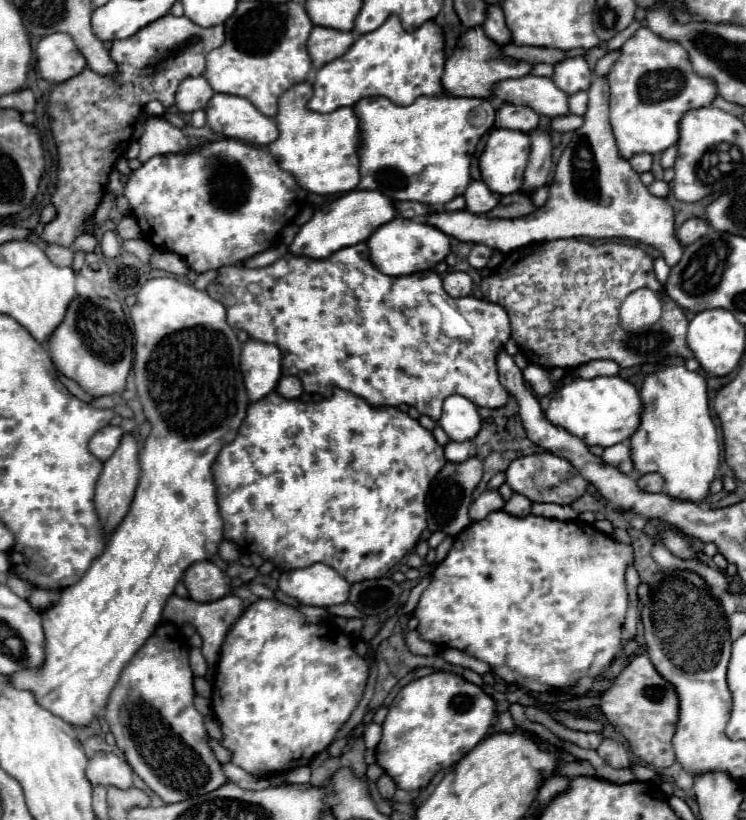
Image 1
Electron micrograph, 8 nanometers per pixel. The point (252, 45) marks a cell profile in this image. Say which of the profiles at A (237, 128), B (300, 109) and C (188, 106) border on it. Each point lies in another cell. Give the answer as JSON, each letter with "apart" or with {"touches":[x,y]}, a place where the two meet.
{"A":{"touches":[247,100]},"B":{"touches":[286,90]},"C":{"touches":[209,83]}}

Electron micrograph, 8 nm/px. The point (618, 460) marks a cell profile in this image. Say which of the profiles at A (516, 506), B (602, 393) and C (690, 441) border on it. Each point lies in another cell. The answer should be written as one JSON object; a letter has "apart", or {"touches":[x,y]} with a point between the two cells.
{"A":"apart","B":{"touches":[615,444]},"C":{"touches":[630,456]}}

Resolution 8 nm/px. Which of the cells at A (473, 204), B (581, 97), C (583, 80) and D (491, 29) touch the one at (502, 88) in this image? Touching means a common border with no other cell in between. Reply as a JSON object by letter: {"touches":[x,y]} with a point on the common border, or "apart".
{"A":"apart","B":{"touches":[568,104]},"C":{"touches":[559,87]},"D":"apart"}

